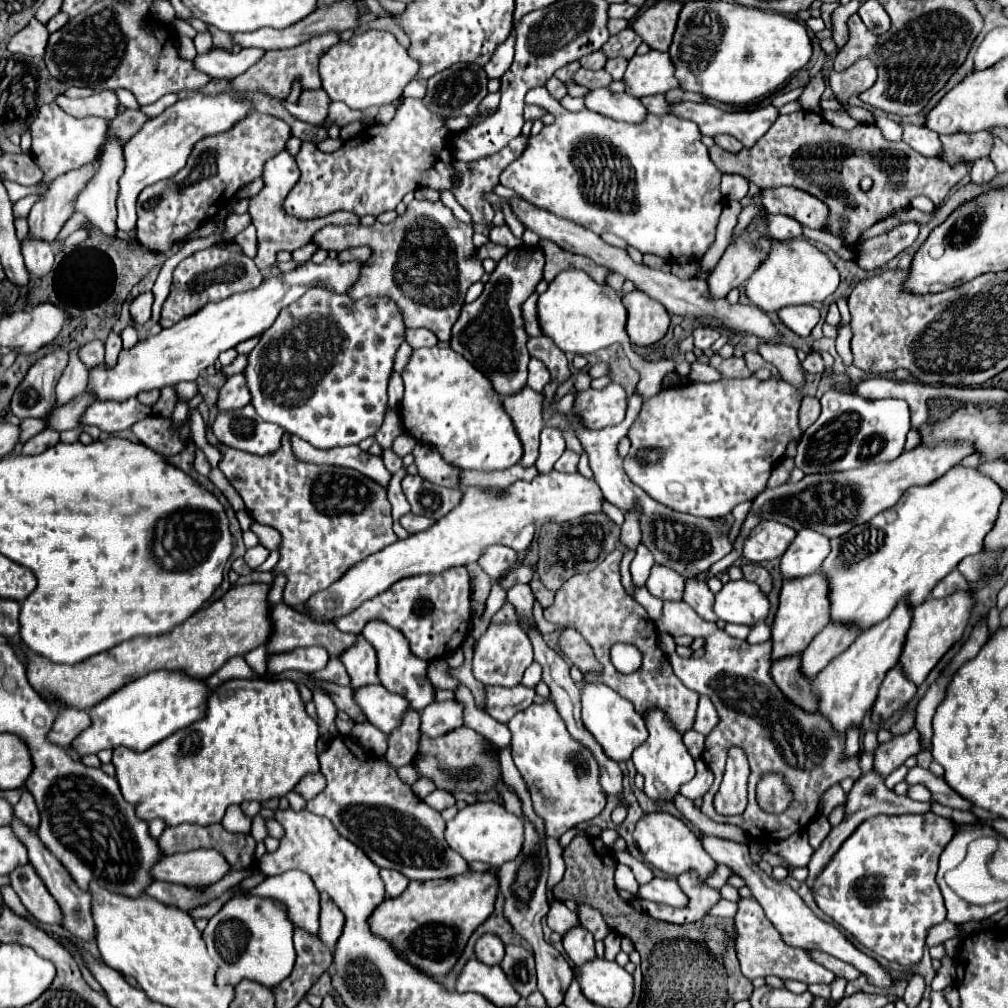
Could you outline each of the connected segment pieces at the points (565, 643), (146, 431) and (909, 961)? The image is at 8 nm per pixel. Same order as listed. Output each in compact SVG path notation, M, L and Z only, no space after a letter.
M564 629L562 637L560 637L560 649L568 655L568 659L584 673L592 673L592 675L600 675L602 673L602 665L596 661L590 645L580 637L578 631L574 629Z
M146 417L138 423L134 423L132 433L150 449L156 453L170 457L186 449L186 443L182 443L178 433L170 431L170 419L160 419L160 417Z
M930 811L922 815L876 815L874 819L866 819L866 823L862 823L850 835L850 839L842 843L830 863L814 879L814 901L822 909L822 913L834 919L834 923L854 935L876 955L902 967L914 967L922 961L926 931L946 919L942 893L936 883L936 871L938 857L952 837L952 823Z

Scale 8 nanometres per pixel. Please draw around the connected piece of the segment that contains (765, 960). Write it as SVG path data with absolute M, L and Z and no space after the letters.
M740 897L738 899L734 927L736 927L734 949L736 949L736 955L740 961L740 969L750 981L754 981L756 977L768 977L768 975L776 975L782 981L786 981L786 979L802 981L806 985L832 981L834 975L830 971L826 971L822 965L814 963L806 955L804 949L786 947L786 943L782 943L782 939L778 939L778 931L774 931L774 925L766 919L766 915L762 915L762 907L758 907L758 901L754 897Z

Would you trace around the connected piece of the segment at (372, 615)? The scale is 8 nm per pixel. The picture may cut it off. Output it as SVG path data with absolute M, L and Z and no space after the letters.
M452 567L438 575L414 575L400 579L398 583L394 583L394 587L376 595L374 599L368 599L350 615L334 619L332 625L336 625L340 631L360 633L370 619L384 619L388 625L404 633L404 637L410 641L410 651L416 657L432 661L446 657L450 651L458 649L464 643L464 639L468 637L470 617L472 605L468 571L464 567Z

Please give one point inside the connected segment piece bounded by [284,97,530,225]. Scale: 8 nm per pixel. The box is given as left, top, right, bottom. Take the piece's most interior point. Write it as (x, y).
(369, 174)

